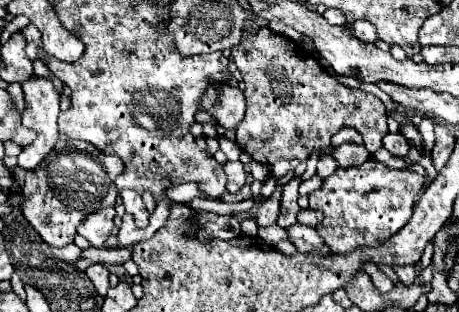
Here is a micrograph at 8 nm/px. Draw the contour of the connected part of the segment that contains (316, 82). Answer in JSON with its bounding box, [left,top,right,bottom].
[232,19,388,167]

